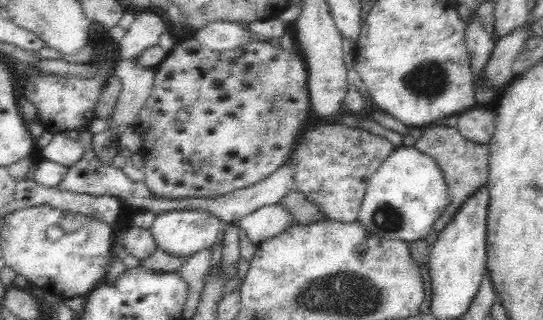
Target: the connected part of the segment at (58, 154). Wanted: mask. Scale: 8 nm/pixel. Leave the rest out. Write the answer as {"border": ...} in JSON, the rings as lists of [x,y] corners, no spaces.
{"border":[[[54,132],[52,140],[40,148],[40,152],[45,160],[68,168],[82,157],[85,148],[79,140],[69,138],[65,132]]]}

